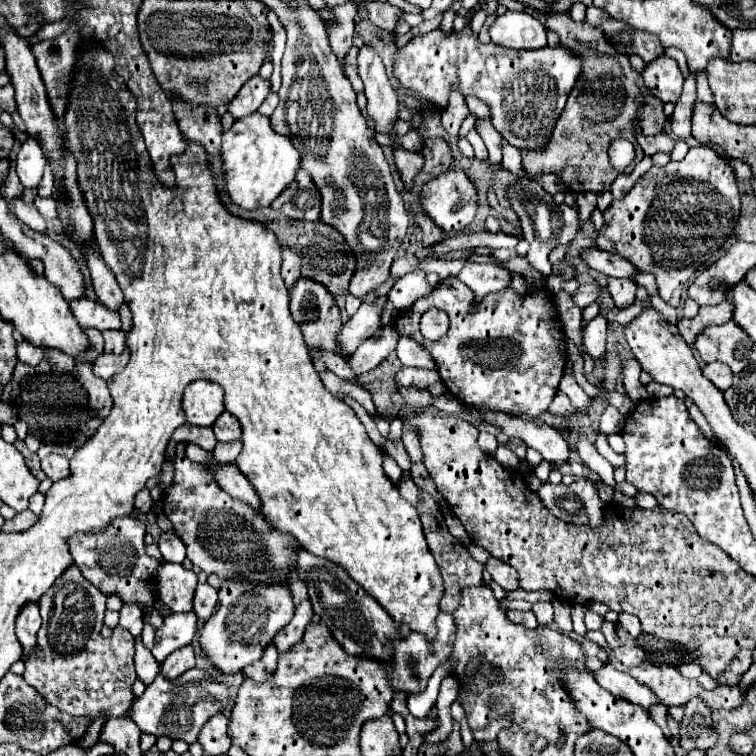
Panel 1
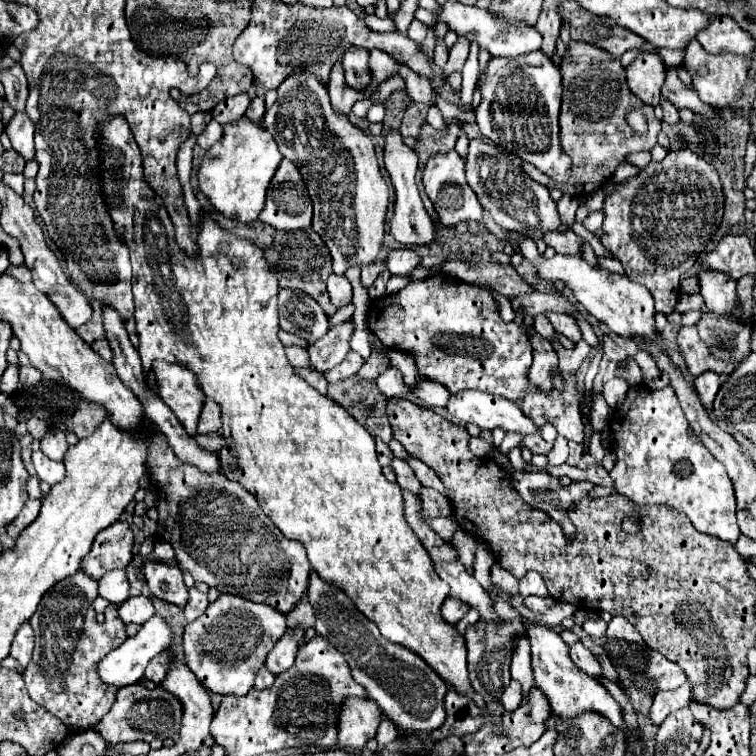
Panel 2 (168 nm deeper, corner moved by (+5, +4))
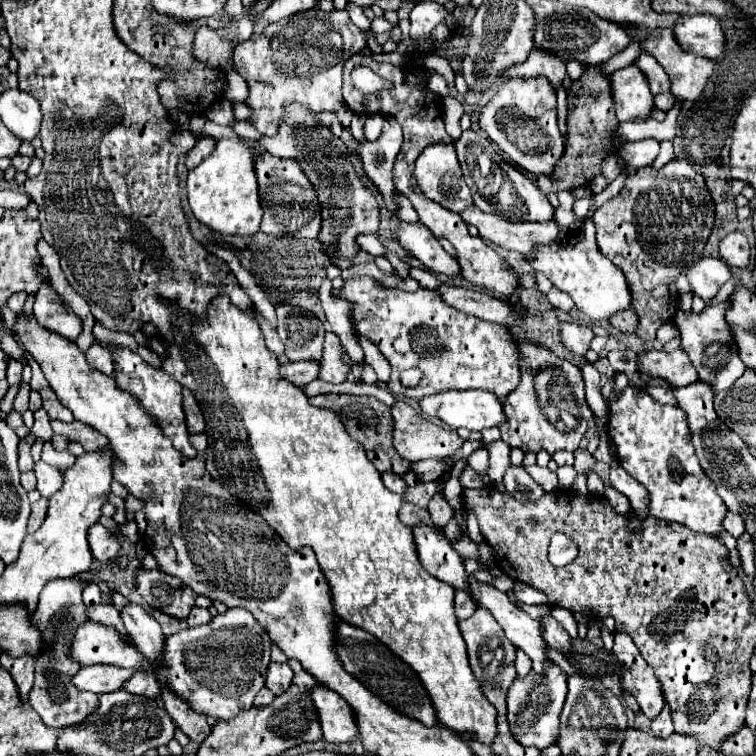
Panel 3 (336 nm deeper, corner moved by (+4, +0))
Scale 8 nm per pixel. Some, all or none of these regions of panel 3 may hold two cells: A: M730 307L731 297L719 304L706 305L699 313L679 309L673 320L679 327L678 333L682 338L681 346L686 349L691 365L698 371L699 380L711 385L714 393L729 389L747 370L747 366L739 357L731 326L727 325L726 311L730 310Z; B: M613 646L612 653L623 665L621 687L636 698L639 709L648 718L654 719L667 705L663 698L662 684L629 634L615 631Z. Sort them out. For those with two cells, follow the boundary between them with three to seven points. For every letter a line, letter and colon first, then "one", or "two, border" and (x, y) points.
A: one
B: one

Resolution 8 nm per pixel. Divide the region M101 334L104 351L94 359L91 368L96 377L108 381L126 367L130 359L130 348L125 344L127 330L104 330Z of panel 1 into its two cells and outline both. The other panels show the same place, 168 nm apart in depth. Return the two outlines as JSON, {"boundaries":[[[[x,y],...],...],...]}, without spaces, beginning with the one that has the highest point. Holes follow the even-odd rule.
{"boundaries":[[[[104,330],[101,331],[101,334],[103,336],[103,352],[119,355],[124,352],[127,330]]],[[[126,346],[122,354],[103,352],[91,363],[92,372],[96,377],[110,380],[114,374],[121,372],[130,359],[130,348]]]]}

